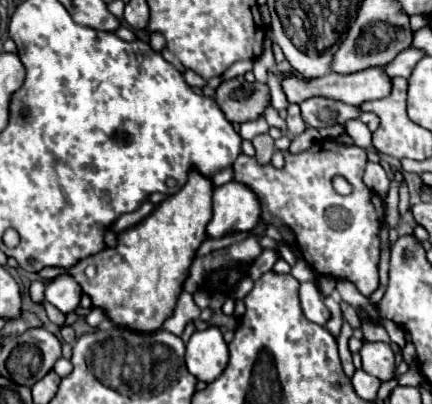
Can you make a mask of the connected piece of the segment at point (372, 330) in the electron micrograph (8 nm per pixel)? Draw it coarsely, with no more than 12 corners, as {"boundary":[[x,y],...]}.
{"boundary":[[363,322],[363,340],[391,342],[385,328]]}

